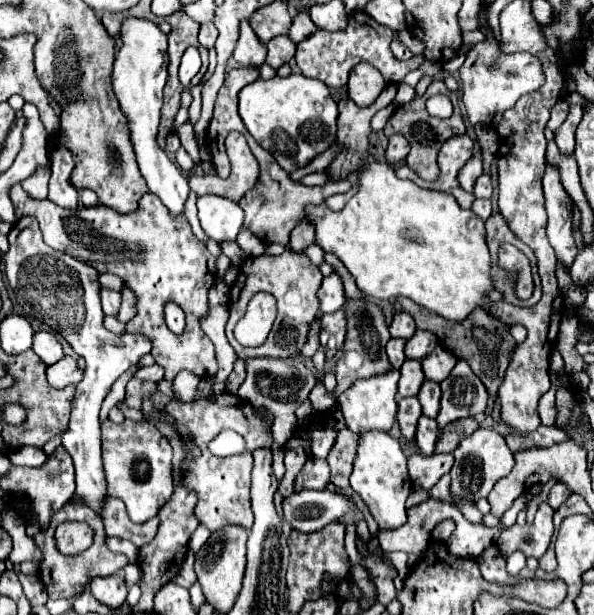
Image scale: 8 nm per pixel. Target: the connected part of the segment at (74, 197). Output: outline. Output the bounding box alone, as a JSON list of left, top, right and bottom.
[48,144,78,208]

